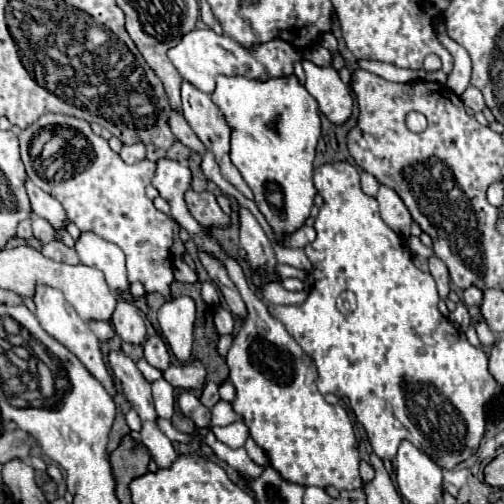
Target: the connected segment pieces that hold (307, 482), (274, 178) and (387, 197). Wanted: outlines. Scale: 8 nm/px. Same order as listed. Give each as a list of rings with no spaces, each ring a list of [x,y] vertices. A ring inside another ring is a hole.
[[[161,159],[157,161],[157,171],[153,177],[153,187],[169,203],[169,217],[185,229],[195,245],[207,255],[219,259],[231,281],[235,283],[239,295],[247,305],[247,319],[235,335],[235,341],[227,353],[229,379],[237,389],[233,409],[243,415],[255,443],[267,453],[271,465],[289,483],[303,487],[325,487],[333,485],[339,491],[359,489],[363,485],[359,477],[359,453],[347,411],[341,405],[329,405],[325,397],[317,391],[317,369],[311,357],[297,345],[297,341],[287,333],[283,323],[271,317],[267,303],[257,297],[245,279],[241,265],[229,257],[215,237],[211,237],[189,213],[185,205],[185,191],[191,187],[191,171],[179,161]]]
[[[221,75],[211,99],[233,129],[231,161],[251,187],[253,199],[271,225],[277,243],[283,243],[285,235],[305,225],[317,193],[313,187],[313,159],[321,135],[317,101],[299,85],[295,75],[265,83]],[[269,121],[277,121],[277,129],[269,129]]]
[[[379,185],[379,193],[377,193],[377,201],[379,201],[379,211],[383,221],[403,239],[409,237],[409,225],[411,225],[411,215],[405,207],[405,203],[401,201],[401,197],[387,185]]]

